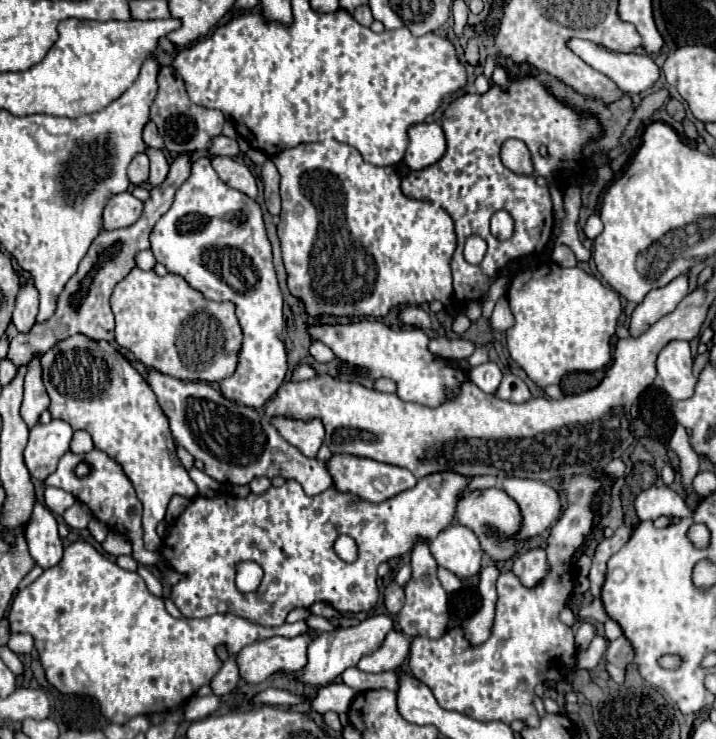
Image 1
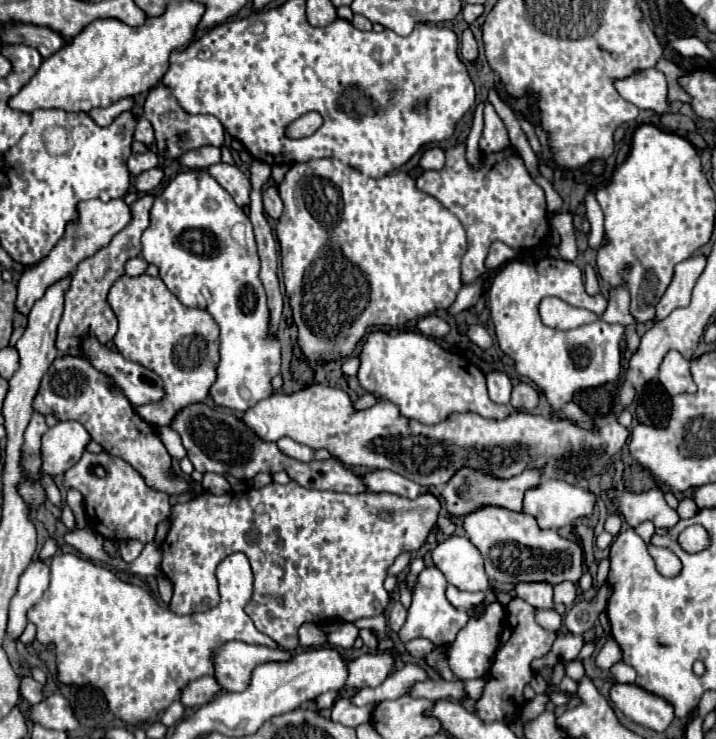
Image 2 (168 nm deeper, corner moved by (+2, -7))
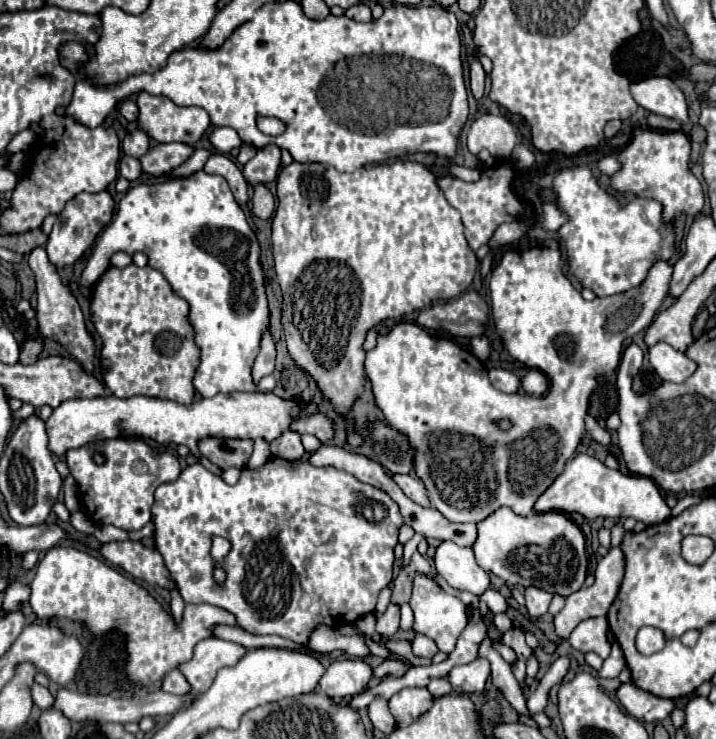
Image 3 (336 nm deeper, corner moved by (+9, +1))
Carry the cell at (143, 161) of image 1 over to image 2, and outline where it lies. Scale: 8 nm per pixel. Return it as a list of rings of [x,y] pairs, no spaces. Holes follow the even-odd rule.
[[[147,151],[147,153],[133,153],[127,161],[127,167],[129,167],[129,173],[133,177],[137,177],[139,173],[147,171],[147,169],[153,169],[157,167],[157,155],[153,151]]]

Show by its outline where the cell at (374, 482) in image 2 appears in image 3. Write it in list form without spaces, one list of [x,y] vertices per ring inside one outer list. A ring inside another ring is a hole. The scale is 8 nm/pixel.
[[[392,475],[392,479],[396,481],[396,485],[418,505],[422,507],[428,507],[428,497],[426,497],[426,489],[424,489],[424,483],[412,475]]]

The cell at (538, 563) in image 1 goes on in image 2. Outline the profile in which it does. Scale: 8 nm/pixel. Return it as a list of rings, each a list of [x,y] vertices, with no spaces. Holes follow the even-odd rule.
[[[519,583],[515,587],[517,597],[527,601],[535,609],[554,609],[561,616],[566,611],[566,606],[553,601],[553,587],[551,585],[539,585],[539,583]]]

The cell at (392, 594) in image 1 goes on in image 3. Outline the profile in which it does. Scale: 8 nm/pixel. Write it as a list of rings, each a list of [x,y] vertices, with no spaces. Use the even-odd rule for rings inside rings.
[[[390,603],[386,613],[376,621],[376,631],[388,639],[398,631],[398,623],[400,623],[400,607],[396,603]]]

